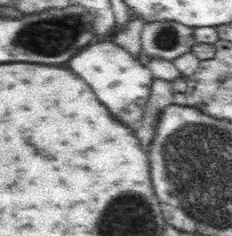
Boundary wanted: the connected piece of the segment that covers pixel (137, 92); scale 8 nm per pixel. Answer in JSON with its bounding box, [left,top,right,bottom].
[70,42,153,127]

